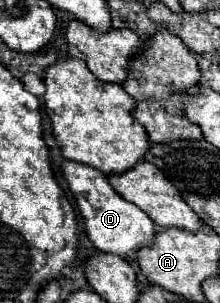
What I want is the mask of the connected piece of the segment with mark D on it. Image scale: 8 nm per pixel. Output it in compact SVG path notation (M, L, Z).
M63 159L61 175L67 179L69 189L75 195L79 215L85 223L85 233L95 249L129 259L135 255L135 251L141 245L153 241L155 231L157 231L155 223L137 205L125 201L119 193L115 193L113 187L109 185L107 177L101 171L97 171L89 165L83 165L83 163Z

